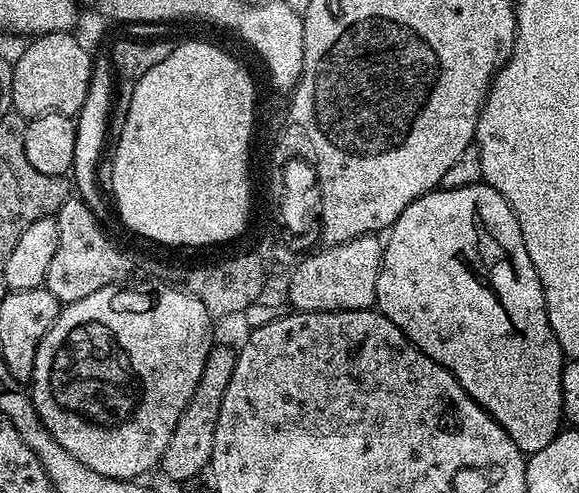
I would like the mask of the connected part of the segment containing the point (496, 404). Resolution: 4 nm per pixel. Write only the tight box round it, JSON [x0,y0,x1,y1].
[376,182,563,454]

